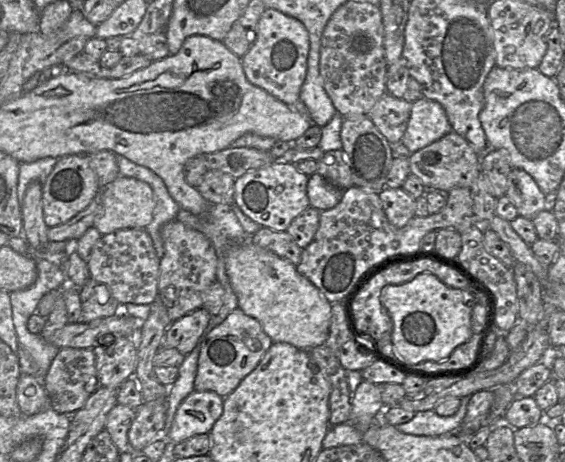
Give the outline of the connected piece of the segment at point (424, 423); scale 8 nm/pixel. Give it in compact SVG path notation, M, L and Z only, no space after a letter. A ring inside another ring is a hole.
M470 396L461 398L458 411L452 416L440 416L434 410L416 412L409 422L395 426L398 431L416 435L437 437L458 431L463 423Z

